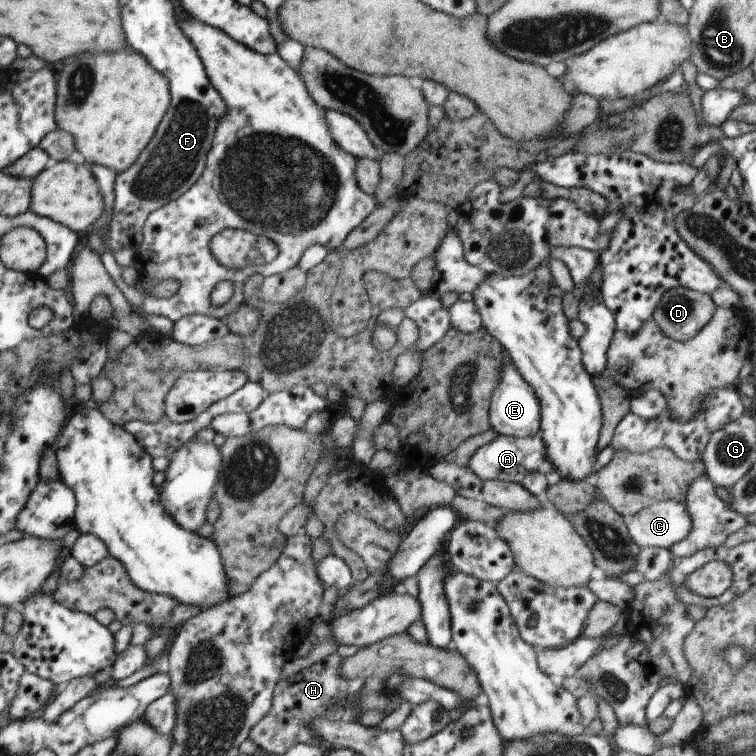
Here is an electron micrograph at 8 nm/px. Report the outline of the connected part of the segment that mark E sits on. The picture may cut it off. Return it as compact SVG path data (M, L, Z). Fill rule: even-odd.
M510 361L510 364L502 363L500 374L502 374L500 384L493 392L489 406L490 426L499 435L507 437L526 438L526 436L536 436L541 428L541 408L534 389L520 376L512 361Z

